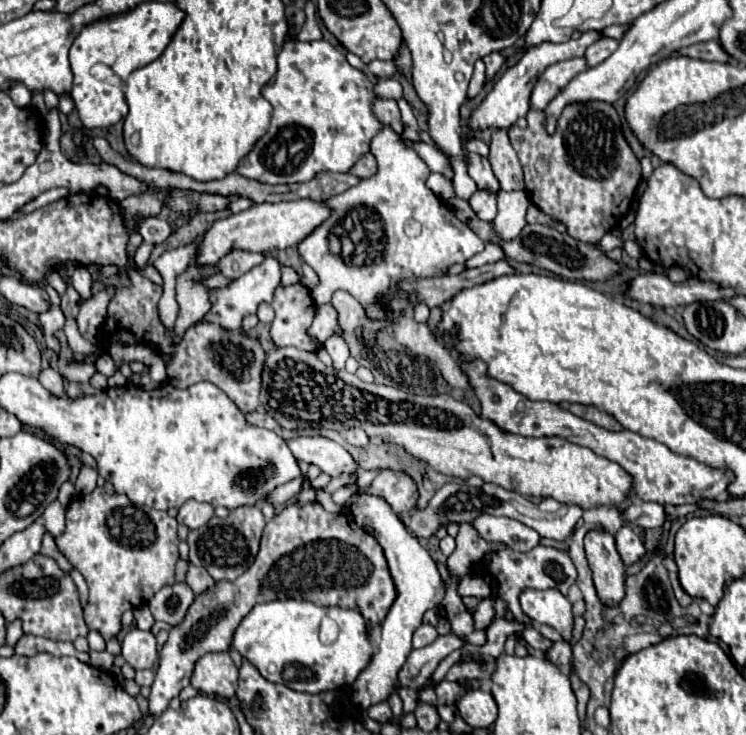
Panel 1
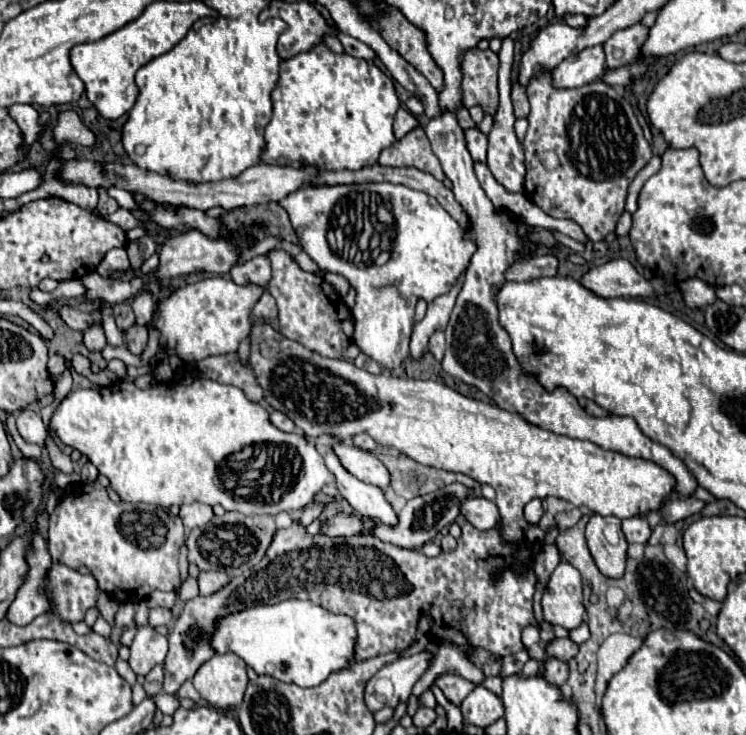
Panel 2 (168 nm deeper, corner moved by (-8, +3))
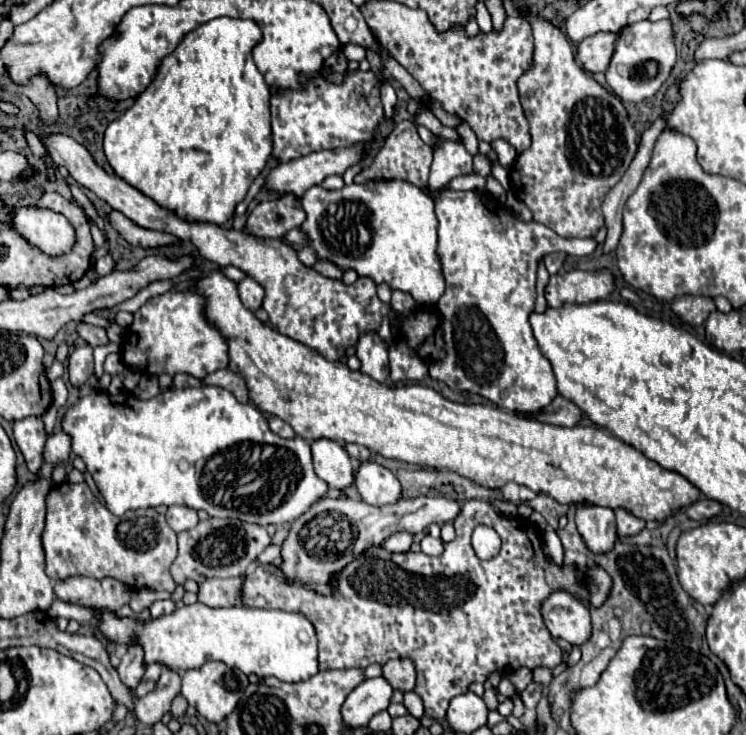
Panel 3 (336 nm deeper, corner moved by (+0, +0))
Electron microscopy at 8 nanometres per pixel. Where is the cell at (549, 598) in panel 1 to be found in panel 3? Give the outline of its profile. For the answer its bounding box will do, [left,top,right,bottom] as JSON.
[542,590,590,644]

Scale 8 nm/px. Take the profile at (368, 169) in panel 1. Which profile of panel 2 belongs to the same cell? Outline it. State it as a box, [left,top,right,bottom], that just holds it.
[378,127,444,181]

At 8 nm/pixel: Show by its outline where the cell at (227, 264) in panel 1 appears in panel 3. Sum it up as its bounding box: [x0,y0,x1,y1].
[238,276,264,312]

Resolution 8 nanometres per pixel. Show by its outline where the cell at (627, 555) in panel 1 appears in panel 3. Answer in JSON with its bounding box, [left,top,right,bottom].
[614,508,644,538]

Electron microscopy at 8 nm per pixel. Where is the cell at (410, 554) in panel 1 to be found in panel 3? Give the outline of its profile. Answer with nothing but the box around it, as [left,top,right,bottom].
[312,440,352,490]

